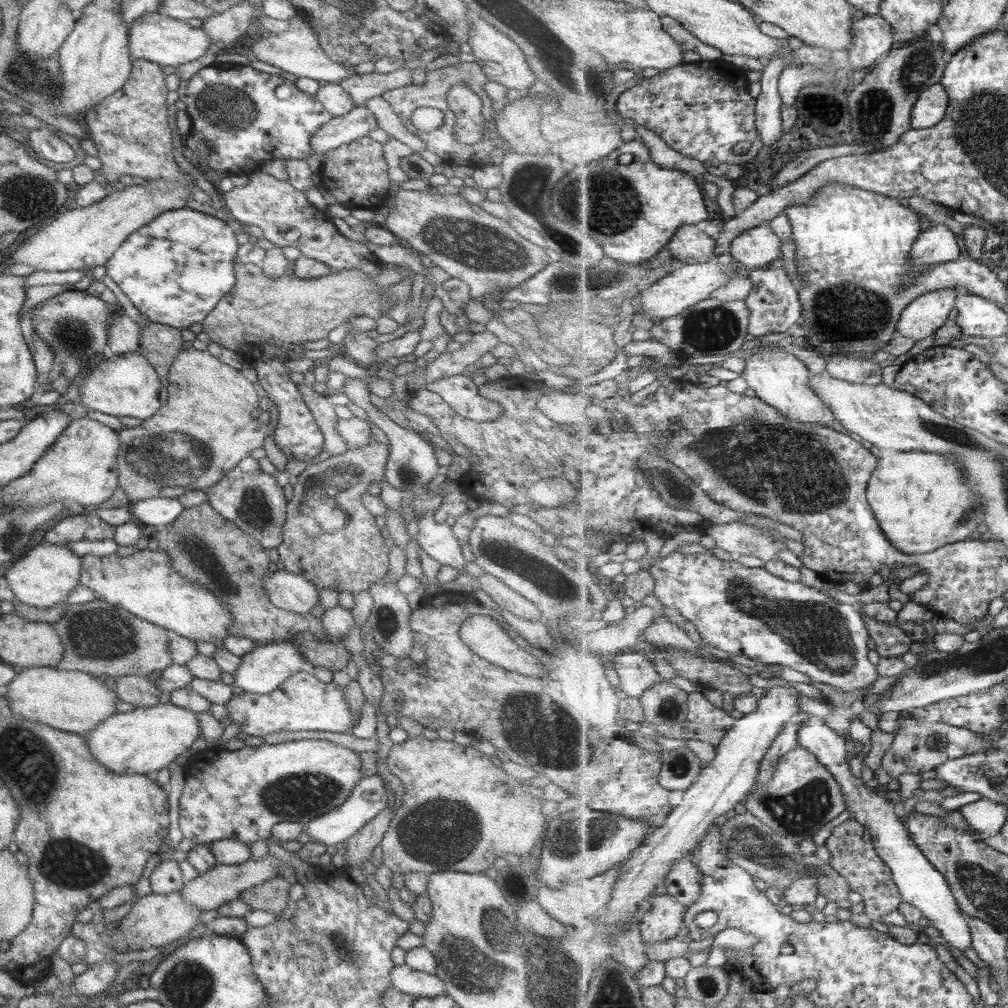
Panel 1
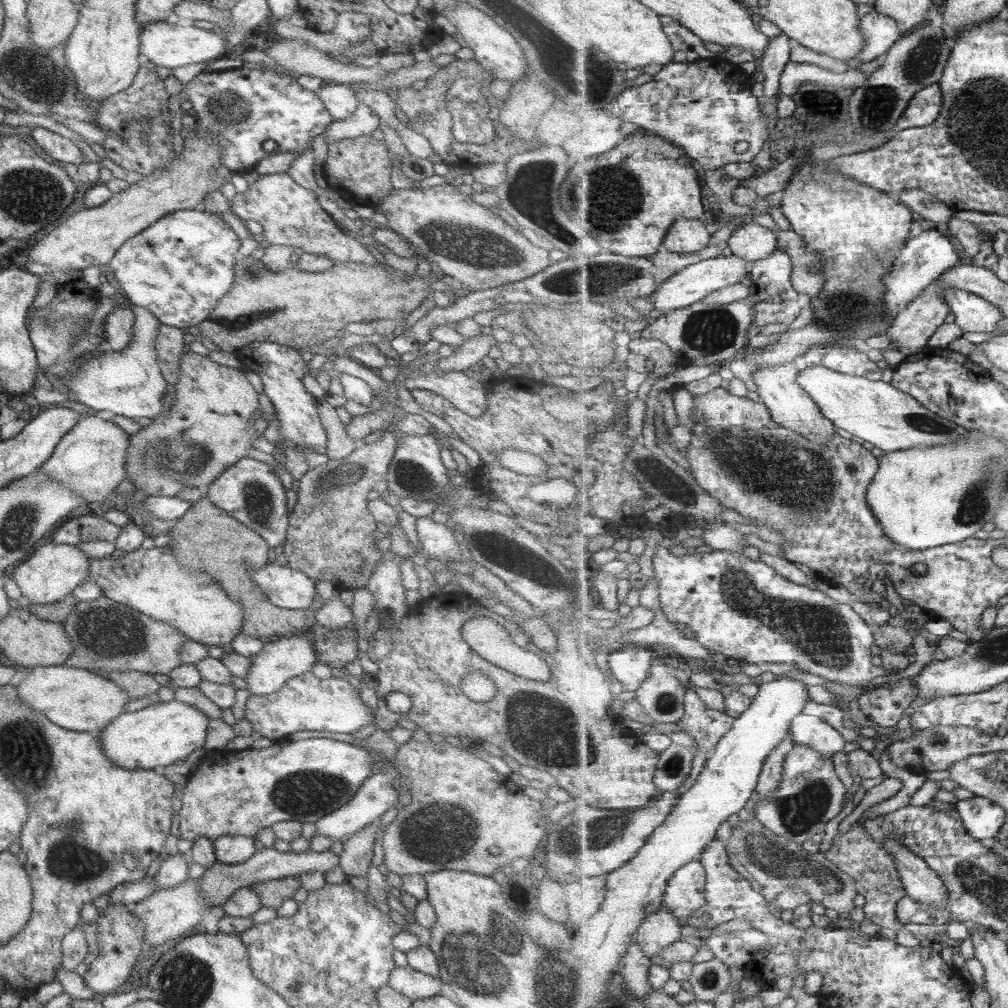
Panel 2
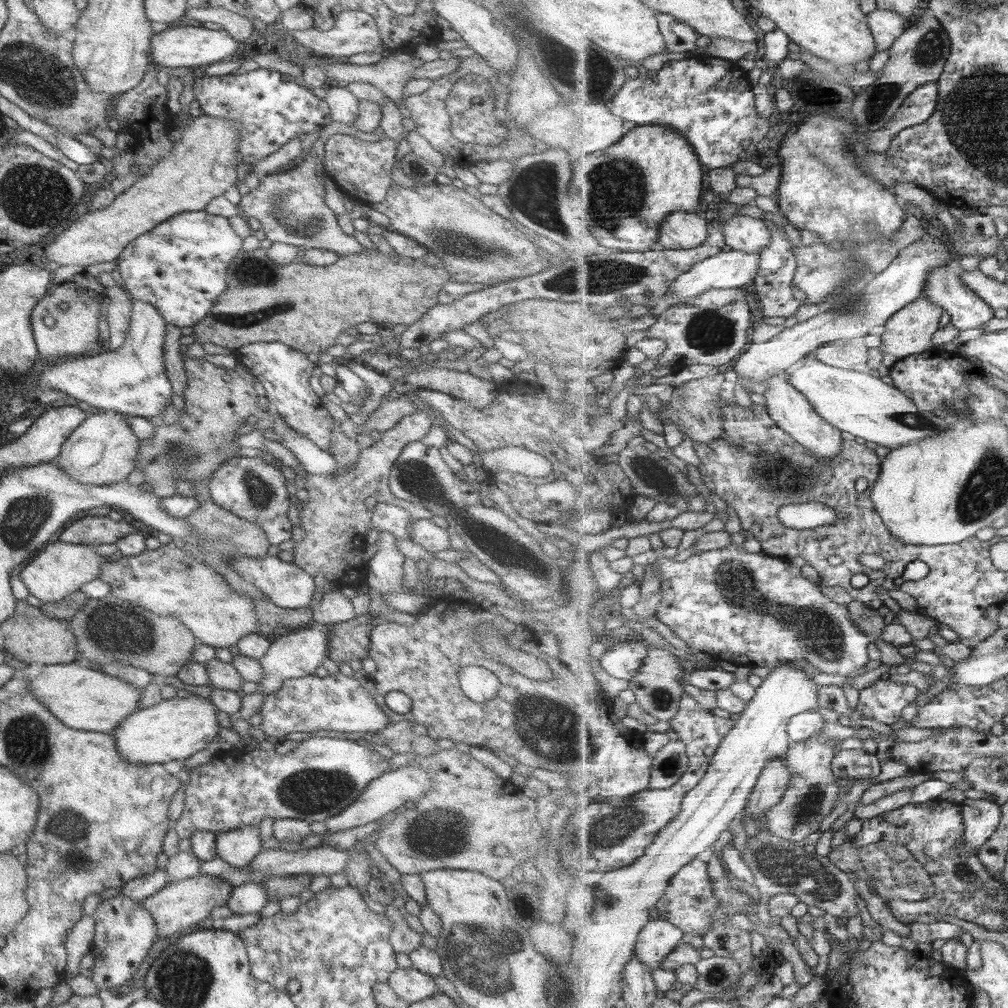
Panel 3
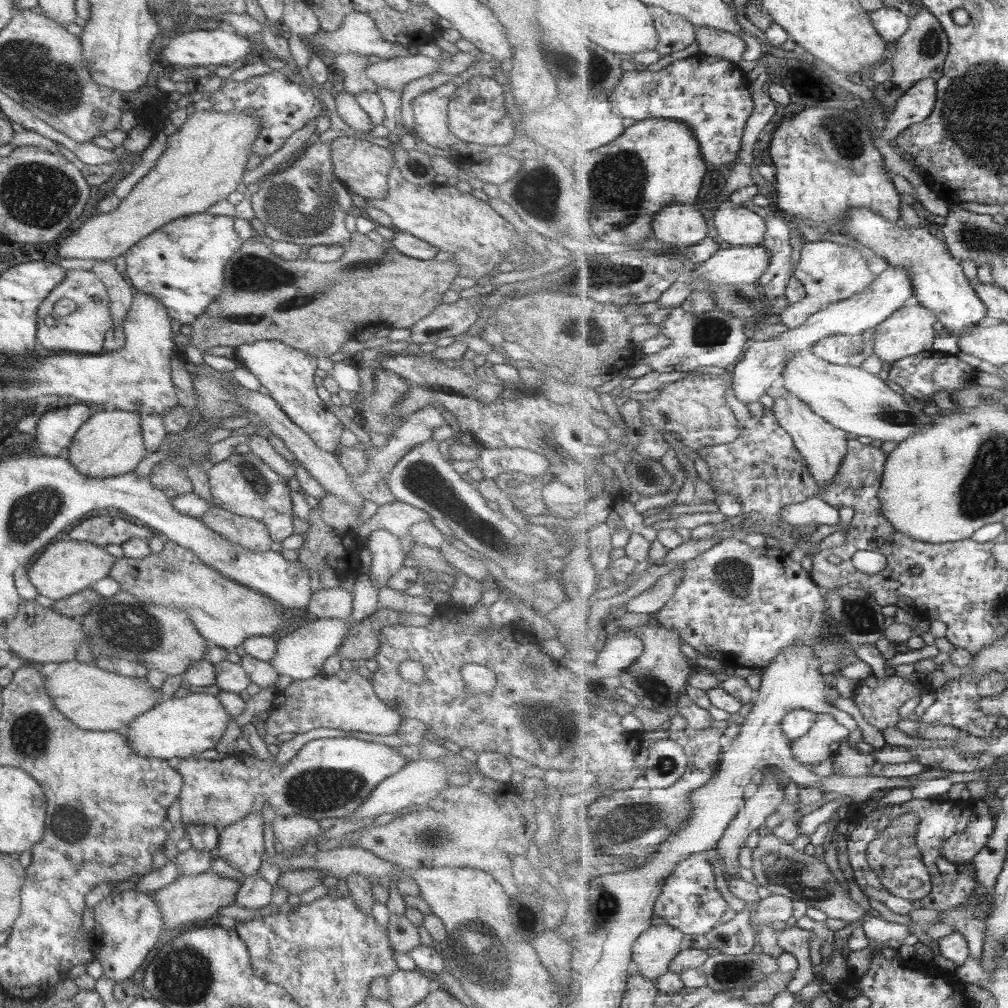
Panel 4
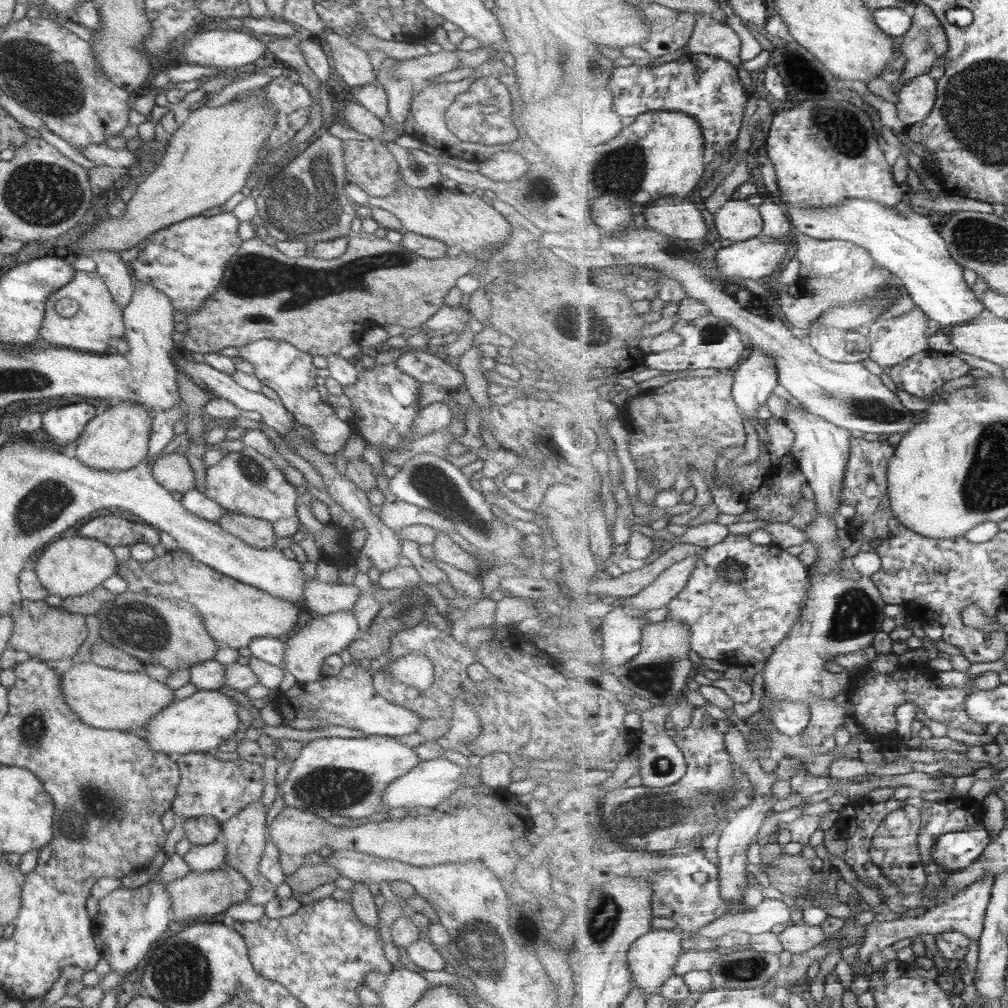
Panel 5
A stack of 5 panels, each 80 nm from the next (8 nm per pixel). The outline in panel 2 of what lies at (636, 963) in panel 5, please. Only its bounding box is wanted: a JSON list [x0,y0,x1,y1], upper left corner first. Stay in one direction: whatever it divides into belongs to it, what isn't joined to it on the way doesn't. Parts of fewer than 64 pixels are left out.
[635,908,683,958]

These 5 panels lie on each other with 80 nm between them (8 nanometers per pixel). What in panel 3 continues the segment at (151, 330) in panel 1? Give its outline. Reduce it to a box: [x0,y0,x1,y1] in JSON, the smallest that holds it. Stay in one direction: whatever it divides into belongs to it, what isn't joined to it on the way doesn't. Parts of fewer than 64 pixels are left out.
[163,324,187,397]

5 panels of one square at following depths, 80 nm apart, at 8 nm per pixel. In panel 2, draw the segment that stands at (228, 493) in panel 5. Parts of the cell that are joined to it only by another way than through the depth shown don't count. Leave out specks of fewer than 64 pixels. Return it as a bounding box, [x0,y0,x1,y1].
[204,456,288,548]

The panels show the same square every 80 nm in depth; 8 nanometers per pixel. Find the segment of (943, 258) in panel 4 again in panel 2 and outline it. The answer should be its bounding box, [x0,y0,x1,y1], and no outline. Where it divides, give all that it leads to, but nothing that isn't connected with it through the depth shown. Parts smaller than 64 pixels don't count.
[939,288,1003,333]

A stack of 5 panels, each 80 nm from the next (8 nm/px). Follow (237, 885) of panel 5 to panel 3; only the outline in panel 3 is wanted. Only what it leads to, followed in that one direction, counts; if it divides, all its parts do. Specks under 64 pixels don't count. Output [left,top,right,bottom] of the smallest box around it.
[142,875,233,938]

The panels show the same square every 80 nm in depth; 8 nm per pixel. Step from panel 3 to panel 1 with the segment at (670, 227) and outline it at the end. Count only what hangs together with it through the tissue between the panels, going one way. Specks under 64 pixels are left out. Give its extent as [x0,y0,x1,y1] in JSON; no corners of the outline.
[667,225,716,264]

